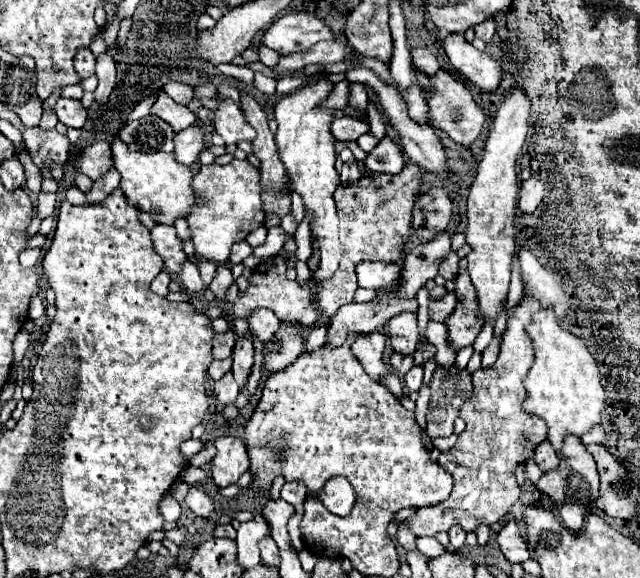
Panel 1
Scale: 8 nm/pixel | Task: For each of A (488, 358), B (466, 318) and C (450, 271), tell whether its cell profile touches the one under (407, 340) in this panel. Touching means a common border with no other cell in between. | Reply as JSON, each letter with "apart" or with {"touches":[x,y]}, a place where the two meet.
{"A":"apart","B":"apart","C":"apart"}

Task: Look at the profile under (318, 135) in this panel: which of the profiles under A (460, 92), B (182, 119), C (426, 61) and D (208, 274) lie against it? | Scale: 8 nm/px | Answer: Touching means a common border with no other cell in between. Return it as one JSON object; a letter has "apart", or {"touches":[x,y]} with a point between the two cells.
{"A":"apart","B":"apart","C":"apart","D":"apart"}

